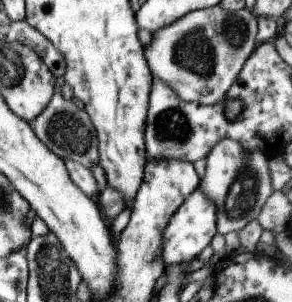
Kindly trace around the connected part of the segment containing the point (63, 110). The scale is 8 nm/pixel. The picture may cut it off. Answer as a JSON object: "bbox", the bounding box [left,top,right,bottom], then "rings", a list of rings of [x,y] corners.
{"bbox":[30,88,98,171],"rings":[[[59,88],[55,90],[55,94],[51,96],[49,103],[45,109],[30,123],[33,134],[37,136],[39,142],[53,152],[61,160],[71,160],[85,166],[89,171],[93,164],[98,164],[98,141],[96,138],[96,131],[91,125],[89,116],[85,113],[83,108],[77,108],[75,102],[67,96],[66,92],[59,92]]]}

